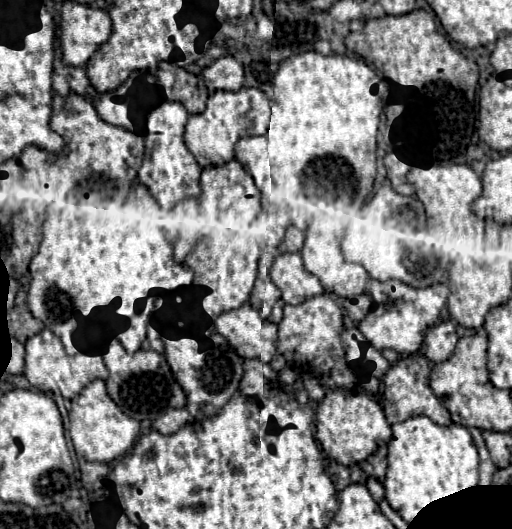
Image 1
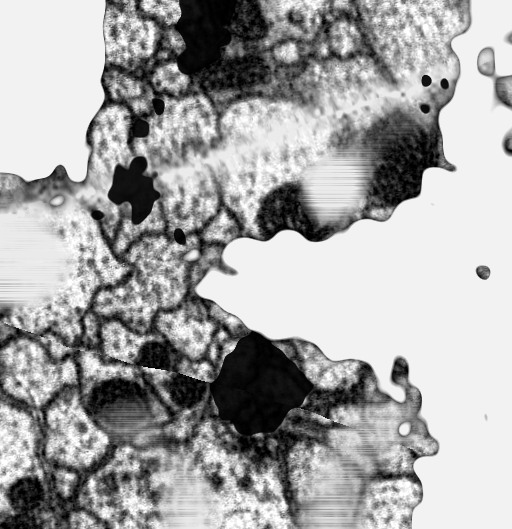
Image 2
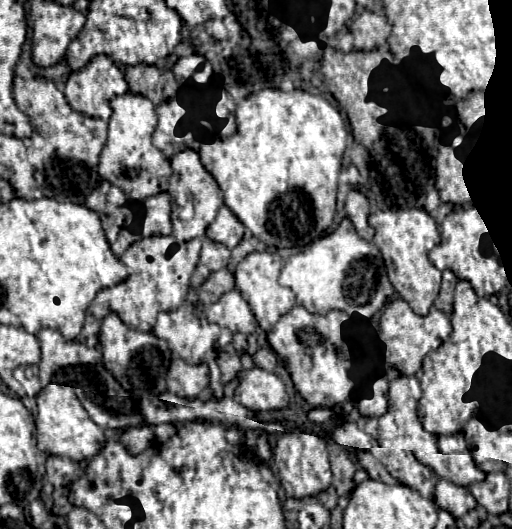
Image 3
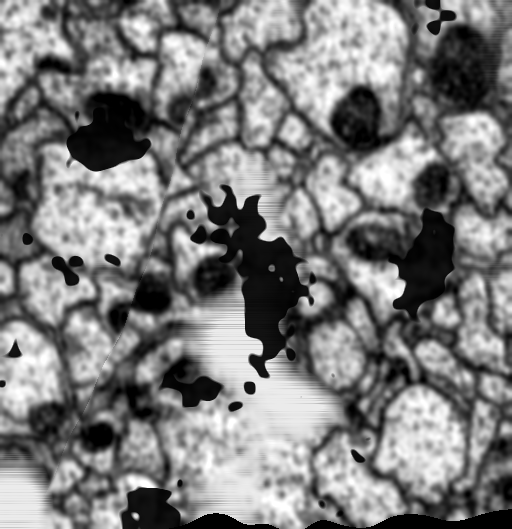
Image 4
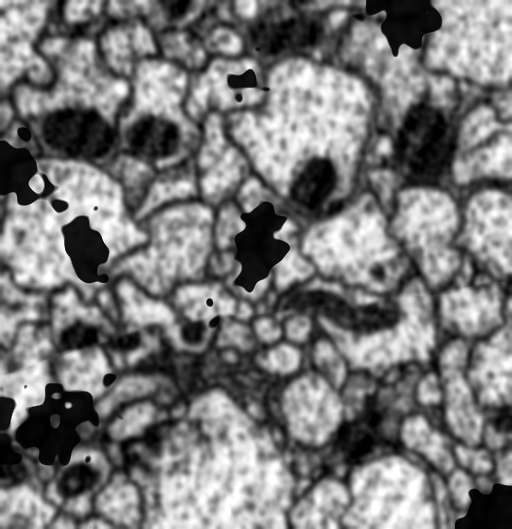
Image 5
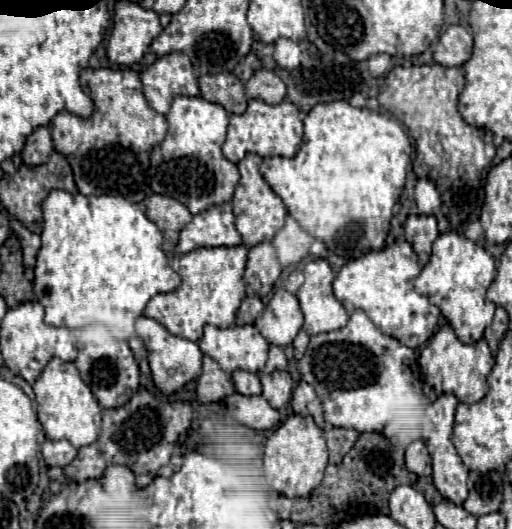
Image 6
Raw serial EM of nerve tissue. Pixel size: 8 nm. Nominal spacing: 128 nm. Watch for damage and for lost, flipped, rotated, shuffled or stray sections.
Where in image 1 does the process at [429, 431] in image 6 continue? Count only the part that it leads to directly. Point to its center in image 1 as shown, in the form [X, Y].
[462, 383]

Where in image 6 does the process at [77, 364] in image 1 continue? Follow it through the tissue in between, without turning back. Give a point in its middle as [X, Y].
[26, 344]

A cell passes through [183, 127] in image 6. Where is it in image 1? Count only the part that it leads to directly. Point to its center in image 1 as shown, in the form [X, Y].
[169, 170]

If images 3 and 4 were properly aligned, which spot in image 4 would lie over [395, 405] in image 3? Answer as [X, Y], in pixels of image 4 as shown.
[466, 314]

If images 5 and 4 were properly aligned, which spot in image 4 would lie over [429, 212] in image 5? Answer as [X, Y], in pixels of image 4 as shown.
[474, 127]

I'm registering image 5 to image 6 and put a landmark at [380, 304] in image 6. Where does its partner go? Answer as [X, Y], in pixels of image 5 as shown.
[350, 249]

